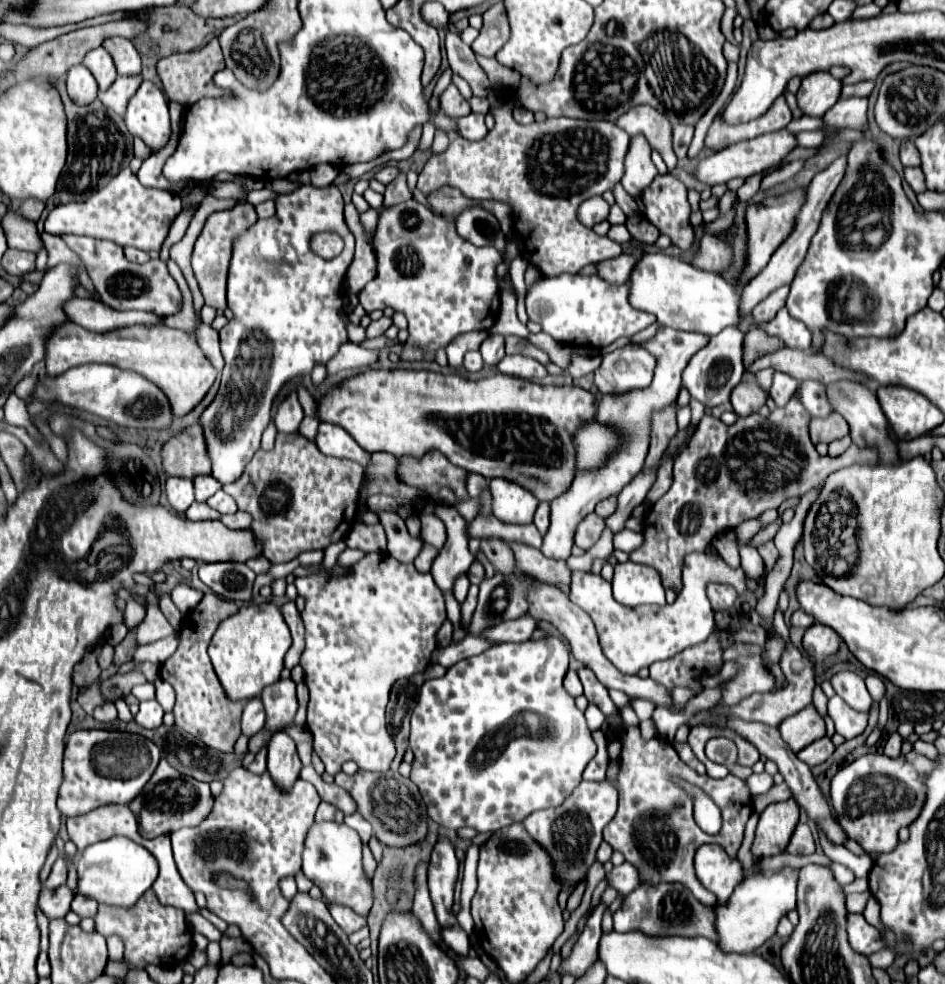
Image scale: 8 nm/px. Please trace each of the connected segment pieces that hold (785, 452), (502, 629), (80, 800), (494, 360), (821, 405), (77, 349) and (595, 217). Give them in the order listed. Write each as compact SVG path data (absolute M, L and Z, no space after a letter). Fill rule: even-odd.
M797 393L785 407L777 407L769 415L773 423L761 423L761 419L759 415L751 415L727 427L715 417L703 417L689 445L675 459L673 485L647 513L643 545L629 553L631 561L655 567L665 587L681 589L683 555L707 549L715 531L735 529L767 509L781 507L789 497L803 497L809 489L823 485L833 471L853 463L877 461L875 449L859 451L855 445L837 459L819 455L809 439L811 415L799 403Z
M523 615L515 621L501 621L493 627L487 627L481 637L493 643L523 642L529 640L529 635L537 629L537 621L529 615Z
M103 729L75 731L67 739L63 759L63 783L59 787L57 797L57 807L61 815L83 815L107 803L127 805L131 799L135 799L135 795L139 795L143 785L151 779L159 759L159 747L141 735Z
M489 335L481 345L483 361L489 365L497 365L505 357L505 337L503 335Z
M805 381L801 385L801 403L813 417L829 417L833 413L825 385L819 381Z
M75 323L55 327L45 339L47 375L63 375L71 367L99 363L133 371L155 383L167 397L173 417L187 415L209 391L217 371L197 345L195 333L187 333L165 325L131 325L107 333L93 333Z
M591 197L587 199L585 203L579 205L577 209L577 215L579 215L579 221L587 227L593 227L595 223L599 221L605 221L607 215L609 215L609 205L603 197Z

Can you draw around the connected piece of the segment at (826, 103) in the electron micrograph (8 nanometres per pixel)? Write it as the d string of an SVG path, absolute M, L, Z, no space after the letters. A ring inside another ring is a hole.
M817 71L803 77L803 83L797 91L797 105L803 115L823 117L831 109L841 93L841 81L831 77L827 71Z

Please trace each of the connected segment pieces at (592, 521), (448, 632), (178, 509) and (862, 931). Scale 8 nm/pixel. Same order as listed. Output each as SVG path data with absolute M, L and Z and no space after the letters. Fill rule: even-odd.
M591 513L587 515L587 519L583 519L583 523L579 523L577 533L575 533L575 545L579 545L581 549L589 549L591 545L597 543L601 531L605 529L605 519Z
M446 619L437 633L437 643L439 647L446 647L452 642L453 625Z
M169 477L165 483L165 495L175 513L185 513L189 505L195 501L193 481L183 477Z
M855 913L847 915L847 933L849 933L851 947L863 955L877 953L885 947L879 929L869 925L863 915L855 915Z

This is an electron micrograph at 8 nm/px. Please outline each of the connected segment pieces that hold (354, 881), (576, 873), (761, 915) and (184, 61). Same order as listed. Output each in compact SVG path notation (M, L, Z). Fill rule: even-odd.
M313 823L305 839L303 849L303 871L321 889L329 903L351 907L357 915L367 917L373 905L371 879L367 877L361 861L361 837L339 823Z
M583 781L573 795L559 805L557 809L541 809L531 813L523 825L527 827L529 835L543 843L553 857L555 871L565 887L581 881L589 867L595 861L595 851L603 841L603 827L613 819L617 811L617 789L609 781Z
M783 867L781 871L773 871L769 877L757 873L755 877L747 877L735 891L731 893L725 905L715 905L715 929L719 935L719 949L725 953L747 955L759 949L767 939L775 935L779 919L795 907L795 889L797 889L797 869Z
M217 35L199 51L191 51L191 53L173 53L165 59L157 61L157 75L163 83L163 91L171 101L181 103L183 107L189 107L191 103L195 103L201 97L217 97L219 89L213 87L213 81L207 81L207 69L221 69L221 65L225 65L223 61L223 53L219 49L219 39Z

